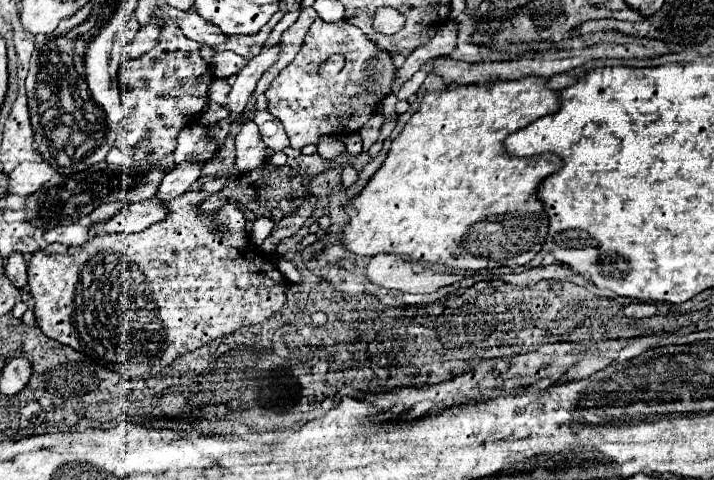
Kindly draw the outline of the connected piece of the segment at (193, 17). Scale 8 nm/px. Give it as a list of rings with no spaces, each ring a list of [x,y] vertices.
[[[163,5],[163,7],[157,7],[157,9],[155,9],[153,21],[157,23],[157,15],[163,15],[163,13],[167,13],[169,17],[173,17],[173,19],[177,21],[177,25],[181,27],[181,31],[183,31],[189,39],[193,39],[193,41],[197,41],[197,43],[201,43],[201,45],[219,47],[221,43],[227,41],[227,35],[225,35],[217,25],[205,21],[205,19],[203,19],[199,13],[195,13],[195,11],[177,11],[177,9],[169,7],[169,5]]]

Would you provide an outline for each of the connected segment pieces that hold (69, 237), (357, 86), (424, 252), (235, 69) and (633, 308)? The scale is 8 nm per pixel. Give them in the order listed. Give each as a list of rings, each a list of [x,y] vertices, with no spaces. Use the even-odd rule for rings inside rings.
[[[85,221],[73,223],[67,227],[55,227],[53,231],[43,233],[45,243],[65,243],[65,245],[81,245],[89,239],[89,225]]]
[[[317,19],[307,31],[305,43],[293,63],[275,77],[265,93],[269,99],[267,111],[283,123],[291,147],[303,149],[305,145],[319,143],[325,135],[349,135],[359,131],[369,117],[379,111],[381,101],[395,93],[395,77],[397,67],[391,55],[369,41],[359,27],[347,21],[325,23]],[[331,53],[341,53],[345,57],[345,67],[332,79],[323,79],[319,75],[319,65]]]
[[[527,75],[523,79],[497,79],[489,85],[457,85],[453,89],[443,89],[437,93],[427,93],[421,99],[421,107],[419,111],[411,117],[411,121],[405,125],[403,133],[391,143],[391,151],[383,163],[383,167],[373,175],[373,179],[367,183],[367,187],[361,191],[359,197],[355,197],[351,201],[351,205],[357,209],[357,215],[351,217],[349,225],[345,227],[343,233],[343,245],[357,253],[357,255],[377,255],[377,253],[395,253],[395,255],[403,255],[403,257],[411,257],[423,263],[439,263],[443,267],[451,267],[457,271],[477,271],[477,269],[485,269],[485,267],[519,267],[519,265],[527,265],[545,245],[547,241],[547,231],[549,231],[549,217],[545,215],[545,207],[541,203],[541,199],[537,197],[539,185],[541,181],[545,181],[545,177],[553,175],[555,171],[559,171],[563,167],[561,159],[555,153],[543,153],[537,157],[511,157],[505,149],[505,137],[531,125],[535,119],[557,113],[559,111],[559,93],[549,89],[547,79],[545,77],[537,77],[537,75]]]
[[[217,51],[211,67],[213,67],[213,75],[217,79],[229,79],[233,75],[237,75],[245,65],[245,59],[233,51]]]
[[[629,303],[625,307],[625,315],[633,317],[633,319],[645,319],[645,317],[653,317],[657,311],[657,307],[653,303]]]

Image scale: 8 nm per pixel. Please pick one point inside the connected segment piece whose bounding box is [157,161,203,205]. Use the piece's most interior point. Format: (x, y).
(179, 181)

